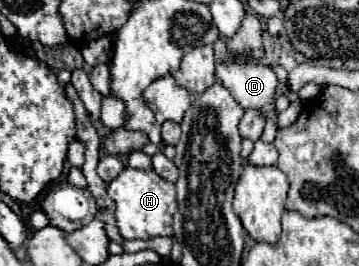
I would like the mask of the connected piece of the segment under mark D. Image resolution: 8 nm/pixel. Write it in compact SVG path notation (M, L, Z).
M243 60L223 62L217 64L217 76L243 110L253 108L263 118L277 116L275 92L279 82L269 66L245 64Z

